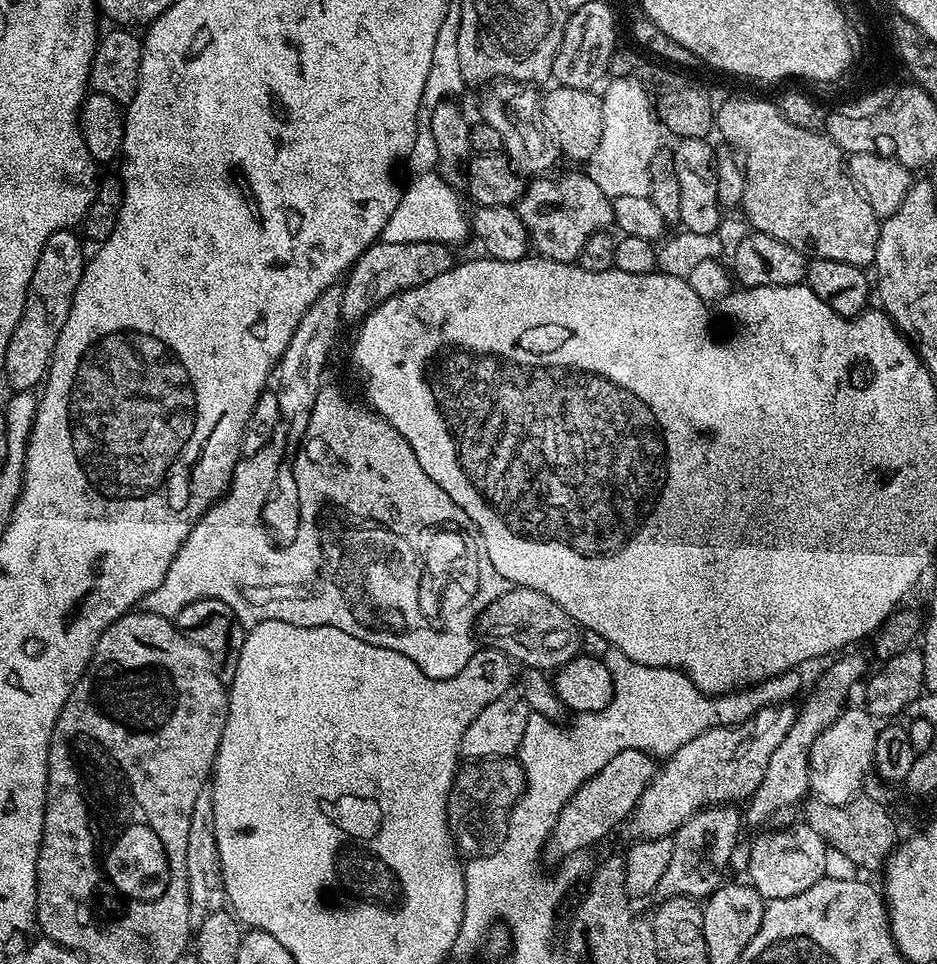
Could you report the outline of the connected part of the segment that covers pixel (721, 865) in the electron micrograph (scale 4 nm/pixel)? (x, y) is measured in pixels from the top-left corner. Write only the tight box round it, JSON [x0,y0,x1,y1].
[655,803,742,898]

